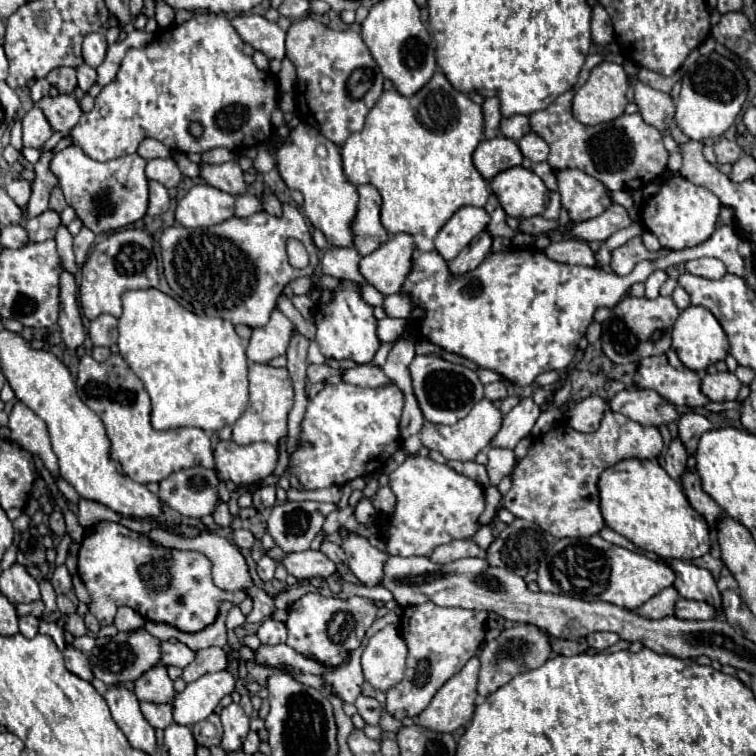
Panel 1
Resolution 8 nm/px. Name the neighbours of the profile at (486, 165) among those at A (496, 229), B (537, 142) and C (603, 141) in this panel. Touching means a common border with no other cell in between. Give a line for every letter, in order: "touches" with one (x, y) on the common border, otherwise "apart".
A: apart
B: touches (520, 149)
C: apart

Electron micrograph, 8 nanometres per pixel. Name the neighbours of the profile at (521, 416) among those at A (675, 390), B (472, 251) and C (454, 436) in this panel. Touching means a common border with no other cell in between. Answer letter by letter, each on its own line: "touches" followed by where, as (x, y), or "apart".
A: apart
B: apart
C: touches (498, 430)

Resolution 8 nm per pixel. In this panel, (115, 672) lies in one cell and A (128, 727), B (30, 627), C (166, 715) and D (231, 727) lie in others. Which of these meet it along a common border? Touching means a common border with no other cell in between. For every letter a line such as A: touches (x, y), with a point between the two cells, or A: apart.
A: touches (117, 684)
B: apart
C: apart
D: apart

